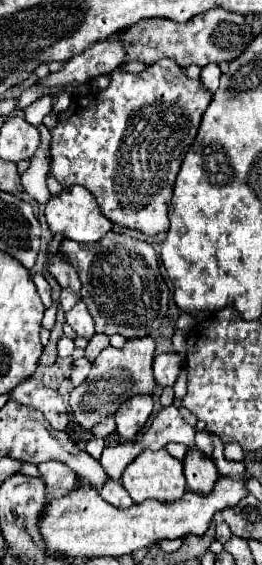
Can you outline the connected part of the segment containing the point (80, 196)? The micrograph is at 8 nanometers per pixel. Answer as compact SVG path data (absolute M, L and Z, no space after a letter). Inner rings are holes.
M71 186L51 196L45 204L45 218L51 232L63 232L77 242L97 242L111 230L111 222L101 214L95 198L83 186Z

